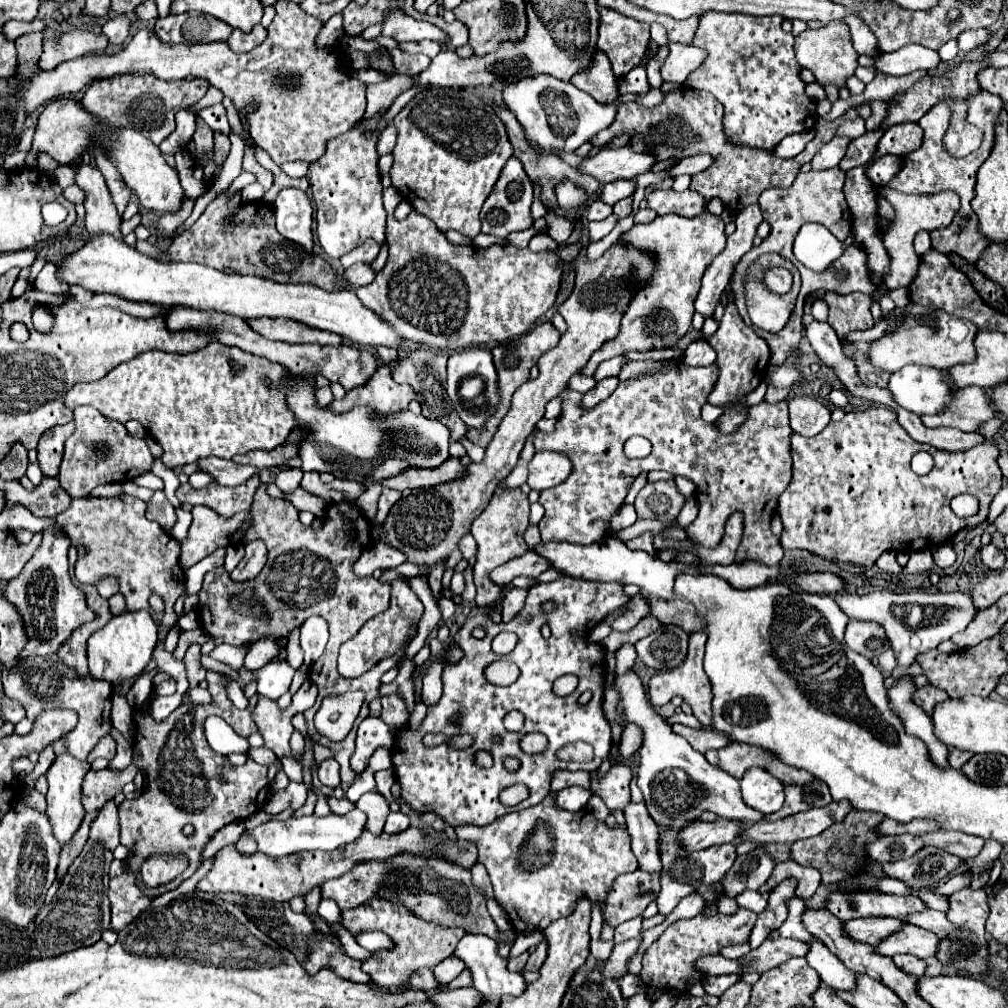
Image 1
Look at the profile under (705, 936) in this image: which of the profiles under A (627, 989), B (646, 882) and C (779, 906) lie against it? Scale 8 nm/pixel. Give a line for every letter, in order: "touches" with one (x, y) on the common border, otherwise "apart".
A: touches (642, 983)
B: apart
C: touches (752, 927)

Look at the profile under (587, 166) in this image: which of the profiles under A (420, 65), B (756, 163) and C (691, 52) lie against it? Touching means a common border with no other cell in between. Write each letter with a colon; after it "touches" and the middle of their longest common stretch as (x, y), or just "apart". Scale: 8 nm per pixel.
A: apart
B: touches (652, 156)
C: apart

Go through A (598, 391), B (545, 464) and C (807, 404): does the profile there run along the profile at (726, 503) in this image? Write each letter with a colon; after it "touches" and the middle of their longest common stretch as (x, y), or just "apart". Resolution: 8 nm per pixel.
A: touches (599, 402)
B: touches (565, 457)
C: touches (788, 417)

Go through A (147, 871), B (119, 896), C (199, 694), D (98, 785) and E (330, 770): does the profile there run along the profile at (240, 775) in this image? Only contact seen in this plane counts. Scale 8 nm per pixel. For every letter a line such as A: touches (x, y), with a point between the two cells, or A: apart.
A: touches (165, 855)
B: touches (137, 885)
C: touches (206, 703)
D: touches (135, 765)
E: apart

